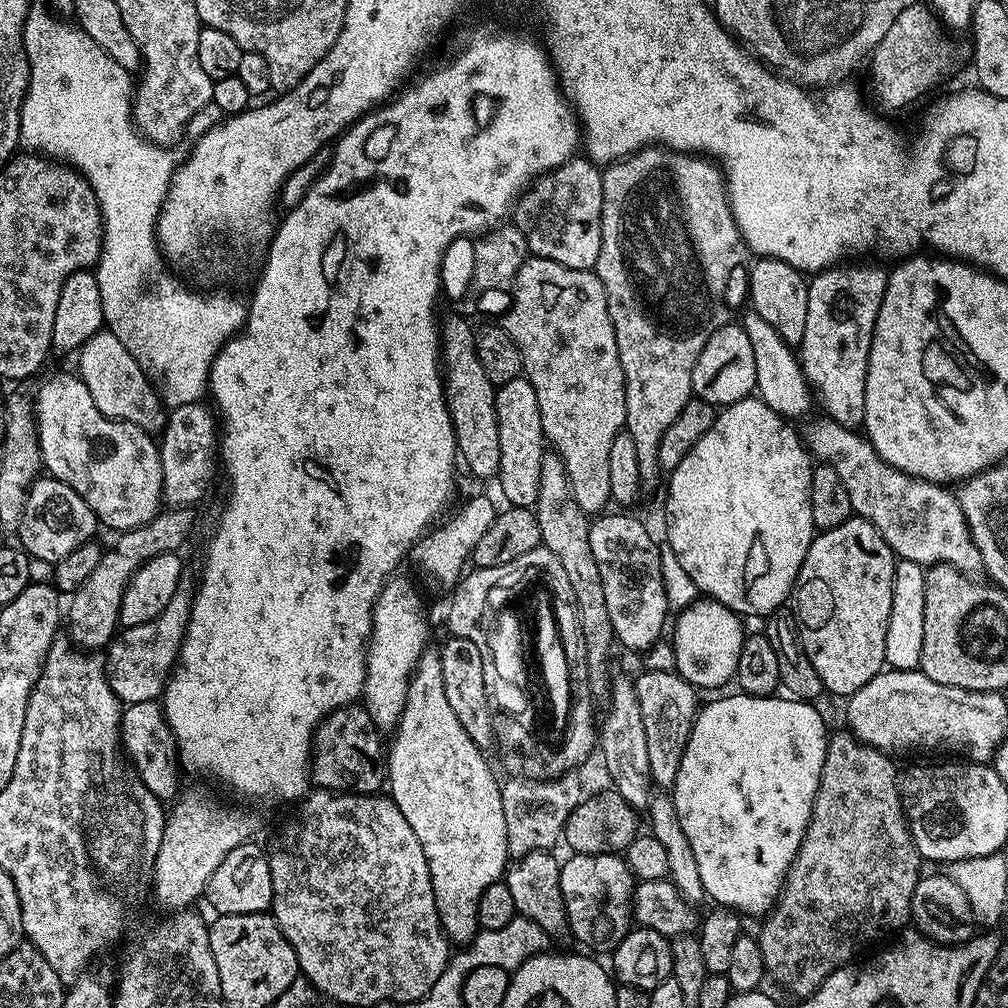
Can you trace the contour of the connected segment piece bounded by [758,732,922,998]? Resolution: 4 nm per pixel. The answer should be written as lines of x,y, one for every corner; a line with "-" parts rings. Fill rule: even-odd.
833,733
829,737
826,758
822,766
822,778
818,782
818,790
814,798
808,829
802,838
800,849
794,858
794,862
788,868
788,874
784,878
784,887
781,888
780,895
776,897
772,911
763,917
761,924
764,925
760,928
760,934
758,933
765,973
769,977
773,976
790,995
796,996
795,998
813,996
818,990
818,986
822,986
824,979
834,970
843,968
845,964
849,963
855,957
852,956
855,952
860,952
867,944
872,944
875,940
880,940
883,936
890,935
895,928
901,927
900,929
903,929
905,927
903,924
908,924
912,919
911,895
914,894
915,884
922,877
922,870
920,870
922,857
912,842
904,808
900,802
898,772
896,776
896,768
888,760
891,759
885,753
877,751
871,745
861,743
851,733

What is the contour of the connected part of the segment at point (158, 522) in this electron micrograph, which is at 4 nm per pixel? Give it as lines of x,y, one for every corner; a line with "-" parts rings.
165,507
156,513
150,522
128,532
119,533
112,545
104,548
102,558
98,562
94,574
82,582
77,592
71,593
72,600
66,604
66,628
71,643
80,650
100,650
117,635
120,624
120,603
126,586
132,576
150,558
158,554
179,553
180,547
188,540
192,532
192,516
188,508

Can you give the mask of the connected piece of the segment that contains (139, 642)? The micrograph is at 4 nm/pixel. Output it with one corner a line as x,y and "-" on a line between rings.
188,578
181,579
179,590
174,598
170,598
170,602
166,602
166,610
162,610
158,618
133,628
124,628
107,645
104,672
108,676
110,690
114,690
121,705
156,700
163,693
168,673
180,654
180,643
184,641
184,631
192,613
193,595
193,581
191,584

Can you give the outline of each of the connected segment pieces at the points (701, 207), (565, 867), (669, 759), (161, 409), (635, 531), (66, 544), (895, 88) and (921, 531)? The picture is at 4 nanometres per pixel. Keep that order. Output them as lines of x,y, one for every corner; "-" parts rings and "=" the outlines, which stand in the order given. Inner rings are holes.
653,146
641,148
633,156
607,165
603,169
602,175
604,177
602,182
602,246
594,271
604,287
608,313
612,319
614,334
618,342
618,358
622,362
624,371
624,385
626,386
626,422
624,426
630,434
630,438
634,438
634,447
638,449
638,470
641,481
648,482
655,476
661,475
658,466
658,442
662,442
662,434
666,434
666,430
670,430
674,418
678,418
678,414
682,414
682,406
686,406
686,402
693,399
692,371
694,362
698,362
698,354
702,354
702,346
706,346
706,342
710,338
710,334
714,334
714,330
733,323
732,312
738,311
743,304
745,307
746,301
749,299
750,253
734,222
724,173
711,159
700,154
673,152
670,148
=
615,853
596,856
572,854
567,858
560,867
560,888
569,933
572,932
578,941
598,952
611,953
630,931
630,901
636,885
635,877
629,871
627,861
=
644,670
637,678
635,677
634,688
637,694
637,702
640,712
642,712
642,724
646,731
646,741
648,743
648,759
650,761
650,774
652,775
653,785
662,787
661,789
671,789
678,774
678,766
681,762
681,752
685,749
686,742
689,740
690,730
693,728
693,722
698,711
696,704
697,689
692,684
687,683
681,676
675,672
=
107,330
97,332
78,349
79,356
80,381
84,383
86,390
90,390
94,406
98,406
98,410
102,410
104,416
109,416
111,420
125,420
149,434
159,433
163,429
166,408
153,381
132,357
130,350
126,350
126,346
118,342
116,336
=
600,514
591,521
590,550
594,550
594,562
598,562
598,574
602,578
602,590
606,590
606,610
610,610
612,635
624,648
632,652
647,653
665,635
670,609
664,590
661,549
656,548
644,524
632,514
608,516
=
38,478
28,489
28,501
18,525
18,544
33,561
45,560
48,566
54,566
66,558
66,554
93,539
97,535
96,528
98,529
96,515
73,488
61,480
=
922,2
912,3
894,18
894,22
890,24
890,29
886,30
886,34
872,52
868,62
872,94
882,109
898,110
920,99
949,72
954,60
954,52
947,40
938,36
938,30
940,31
939,19
=
819,418
812,420
802,428
804,447
819,463
829,464
838,470
838,478
842,478
842,486
846,486
846,494
850,494
850,506
853,513
866,522
870,522
878,530
878,534
891,546
893,553
901,560
909,560
923,566
933,564
948,564
960,572
969,574
979,573
984,567
982,554
974,546
972,535
968,529
959,501
952,496
947,487
932,484
929,480
918,480
914,476
907,476
905,472
891,468
885,460
874,450
874,446
859,431
851,432
836,418

